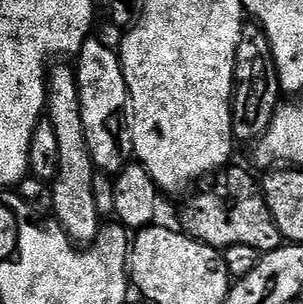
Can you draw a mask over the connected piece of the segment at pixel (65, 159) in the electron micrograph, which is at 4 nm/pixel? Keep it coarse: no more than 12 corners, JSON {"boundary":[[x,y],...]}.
{"boundary":[[76,71],[48,72],[46,121],[58,139],[51,213],[76,244],[102,219]]}

